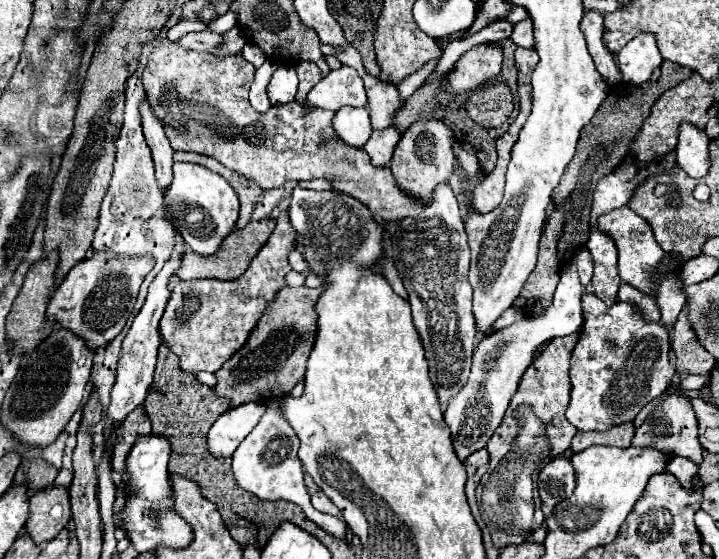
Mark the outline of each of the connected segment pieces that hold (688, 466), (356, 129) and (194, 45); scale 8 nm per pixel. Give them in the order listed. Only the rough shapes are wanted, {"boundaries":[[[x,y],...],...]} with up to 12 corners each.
{"boundaries":[[[673,456],[669,460],[671,474],[691,488],[691,478],[697,474],[697,466],[687,460]],[[339,108],[333,130],[345,144],[363,148],[371,136],[369,110]],[[189,32],[177,40],[185,50],[211,50],[221,42],[215,32]]]}

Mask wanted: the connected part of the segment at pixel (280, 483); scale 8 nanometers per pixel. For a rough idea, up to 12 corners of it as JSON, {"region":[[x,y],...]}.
{"region":[[271,400],[233,454],[237,484],[289,500],[347,540],[343,520],[313,508],[299,438]]}

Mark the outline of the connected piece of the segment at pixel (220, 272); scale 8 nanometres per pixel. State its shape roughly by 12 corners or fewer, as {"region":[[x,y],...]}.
{"region":[[273,218],[233,230],[213,256],[185,252],[175,276],[235,280],[275,228]]}

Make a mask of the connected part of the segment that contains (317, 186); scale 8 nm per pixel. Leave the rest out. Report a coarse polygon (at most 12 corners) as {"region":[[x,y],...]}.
{"region":[[325,179],[300,181],[304,189],[315,191],[333,190],[331,182]]}

